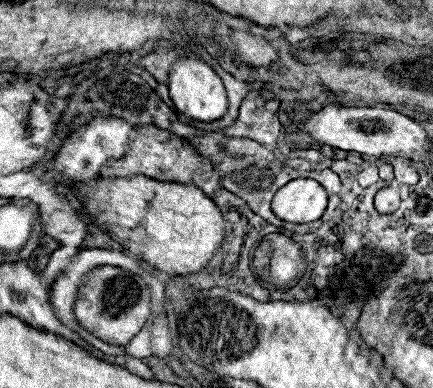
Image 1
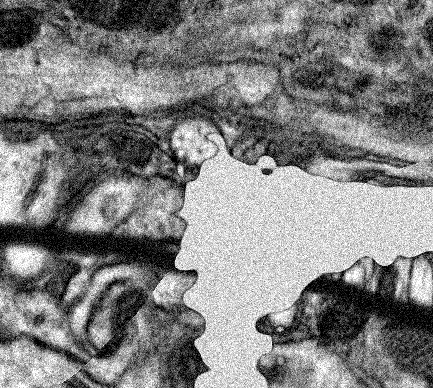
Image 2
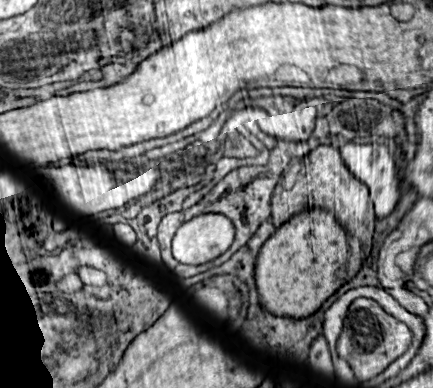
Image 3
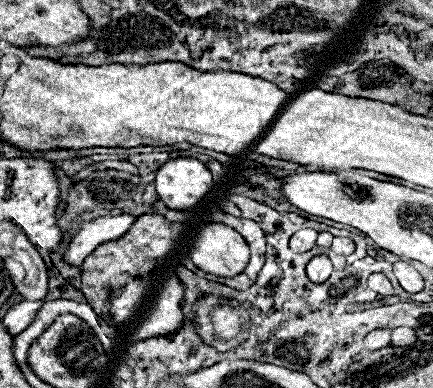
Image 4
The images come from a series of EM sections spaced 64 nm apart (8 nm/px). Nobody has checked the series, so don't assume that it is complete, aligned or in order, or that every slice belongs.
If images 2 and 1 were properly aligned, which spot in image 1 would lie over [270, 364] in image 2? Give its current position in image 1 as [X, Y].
[272, 322]

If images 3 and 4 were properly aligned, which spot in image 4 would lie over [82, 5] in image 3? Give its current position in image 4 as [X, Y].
[329, 27]

